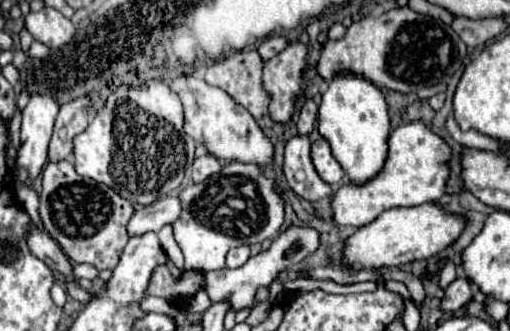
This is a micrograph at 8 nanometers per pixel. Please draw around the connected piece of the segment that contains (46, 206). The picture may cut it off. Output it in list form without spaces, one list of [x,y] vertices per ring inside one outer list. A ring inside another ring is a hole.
[[[69,160],[47,162],[43,168],[43,190],[41,190],[41,220],[53,240],[59,242],[61,250],[77,264],[89,262],[99,270],[115,268],[123,246],[129,240],[127,222],[135,208],[131,202],[115,194],[101,182],[89,182],[79,176]]]

